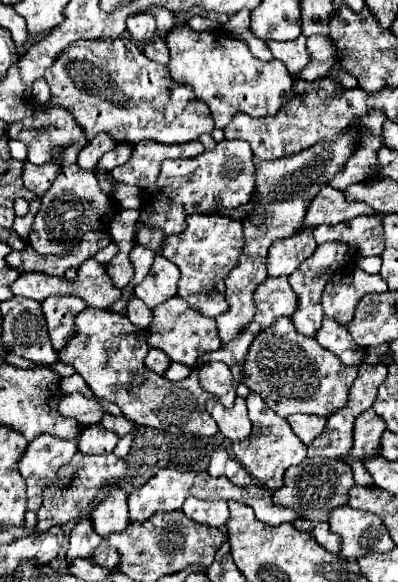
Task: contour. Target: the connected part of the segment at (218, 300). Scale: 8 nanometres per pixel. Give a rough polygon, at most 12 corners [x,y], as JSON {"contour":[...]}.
{"contour":[[187,217],[161,255],[177,295],[205,317],[229,309],[225,277],[243,249],[241,221]]}

